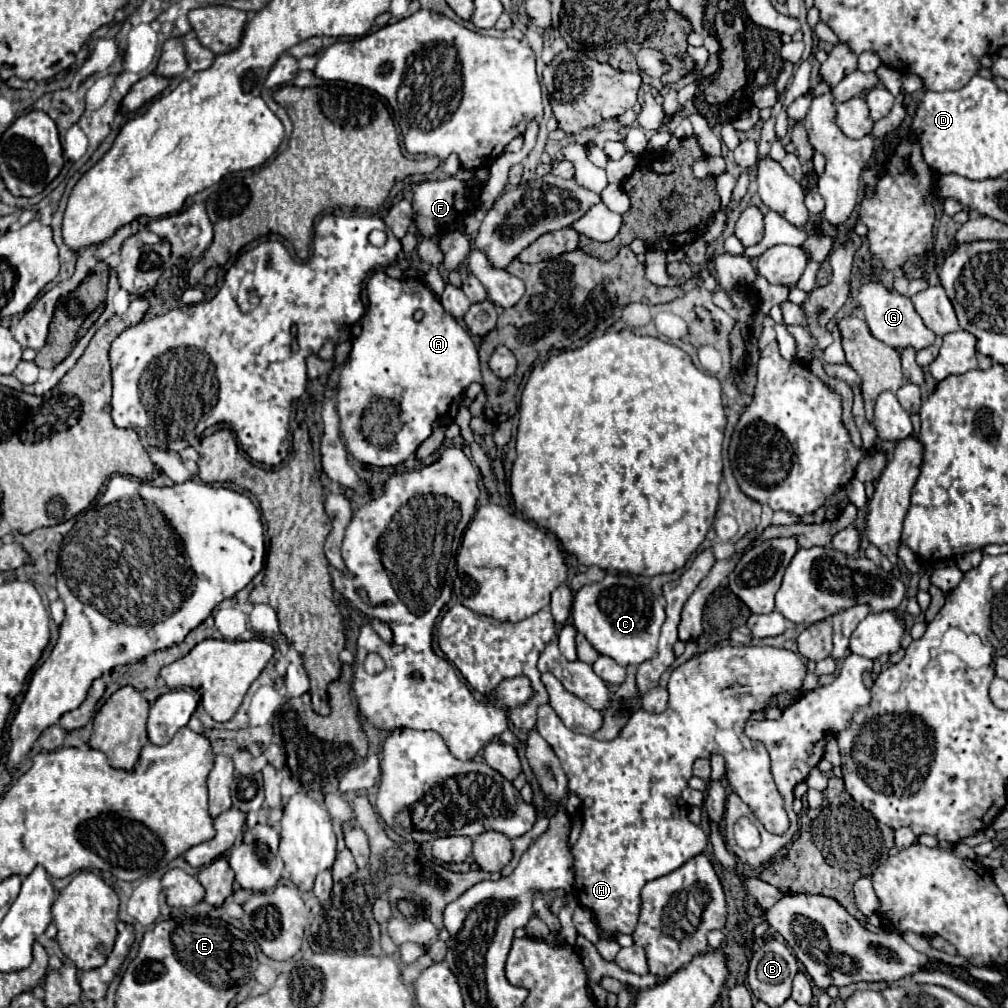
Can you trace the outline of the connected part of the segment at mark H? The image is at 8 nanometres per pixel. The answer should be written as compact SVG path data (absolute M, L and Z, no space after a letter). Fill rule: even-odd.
M733 631L731 635L731 641L739 643L739 645L745 645L745 647L721 647L717 649L717 645L705 651L705 653L699 653L695 655L689 663L677 667L673 673L671 673L671 679L669 679L669 709L661 715L655 715L655 713L647 713L645 709L639 709L633 713L633 717L629 719L629 723L625 725L625 729L611 741L597 741L589 735L581 735L581 733L575 733L571 729L567 729L563 725L563 721L557 717L557 713L549 707L549 705L543 705L539 711L537 711L537 731L541 733L541 737L553 747L555 755L559 755L559 761L563 765L563 771L569 779L569 789L573 793L577 793L581 797L581 803L583 803L583 829L581 829L581 837L579 841L573 845L573 855L575 855L575 889L573 889L573 895L577 899L577 903L581 907L587 907L595 921L597 921L597 927L601 929L601 935L605 939L615 939L619 933L633 933L635 931L635 925L637 925L637 917L639 917L639 909L641 909L641 889L647 881L653 881L657 877L663 877L675 869L679 869L683 863L687 863L689 859L697 857L699 853L703 853L707 849L707 835L703 831L699 831L697 825L693 825L689 819L687 819L687 805L683 803L681 799L681 791L687 787L687 781L691 779L691 765L697 757L711 757L713 753L721 753L725 757L725 763L727 763L727 779L729 779L729 785L731 789L737 789L737 795L749 805L749 809L753 811L753 815L763 823L763 827L775 835L783 835L787 829L789 829L789 817L787 817L787 811L783 807L783 797L781 793L777 791L777 785L773 781L773 775L771 775L771 763L769 763L769 755L767 755L767 749L759 743L759 741L751 741L743 727L745 727L745 721L749 719L749 713L751 711L765 711L769 705L773 705L775 697L781 693L781 691L799 691L801 685L803 685L803 679L805 679L805 673L807 673L807 667L805 663L799 659L797 653L789 651L789 649L779 649L779 647L753 647L749 645L751 643L751 637L739 633L739 631Z

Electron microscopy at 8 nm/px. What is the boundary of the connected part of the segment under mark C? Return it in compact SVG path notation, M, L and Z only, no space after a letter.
M607 575L599 583L591 583L575 593L571 619L575 629L601 653L619 665L641 665L657 657L657 641L665 623L665 605L651 589L631 575Z

